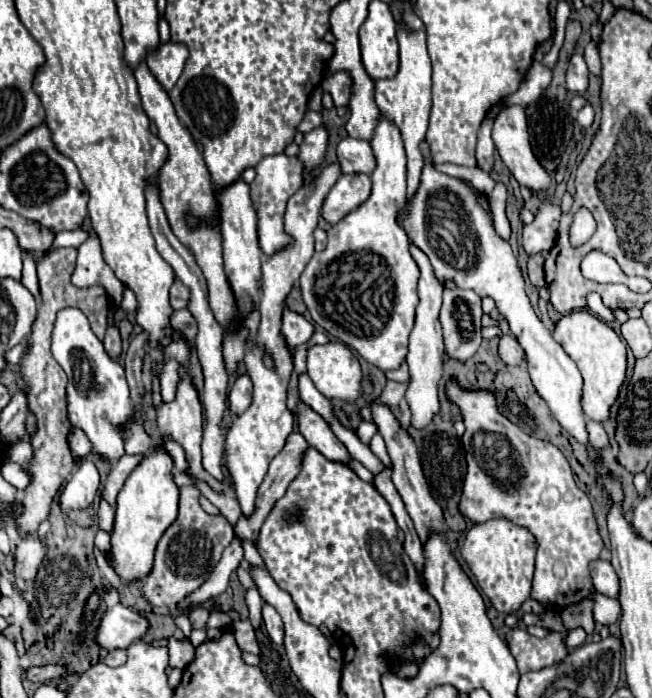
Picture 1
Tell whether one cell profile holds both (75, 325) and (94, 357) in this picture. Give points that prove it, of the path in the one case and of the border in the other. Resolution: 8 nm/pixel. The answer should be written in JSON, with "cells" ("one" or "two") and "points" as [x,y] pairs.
{"cells":"one","points":[[82,339]]}

